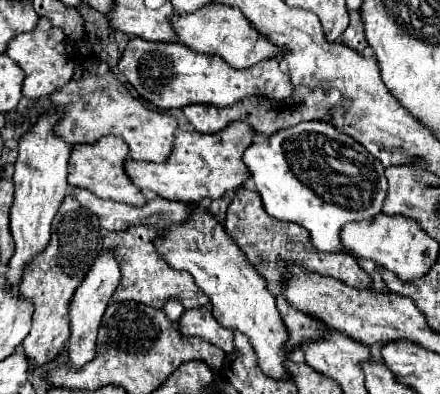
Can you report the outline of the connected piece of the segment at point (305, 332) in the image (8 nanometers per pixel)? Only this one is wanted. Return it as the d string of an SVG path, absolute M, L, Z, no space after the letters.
M281 293L277 295L277 307L279 307L283 323L285 323L287 331L289 331L289 341L287 341L287 349L289 351L293 351L295 347L299 347L303 341L317 339L321 335L323 325L319 321L315 321L313 317L303 315L303 313L291 309Z

